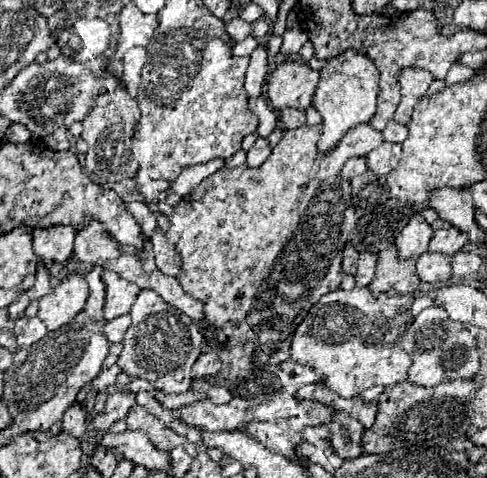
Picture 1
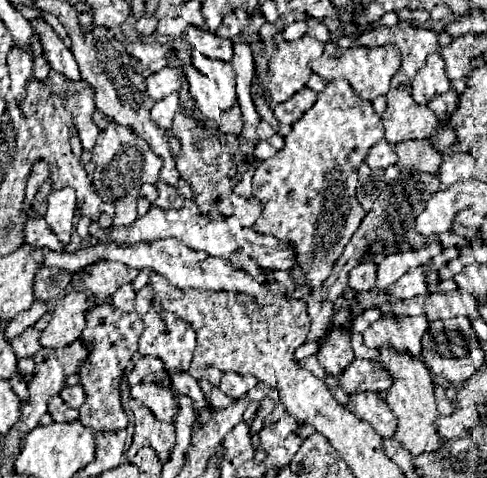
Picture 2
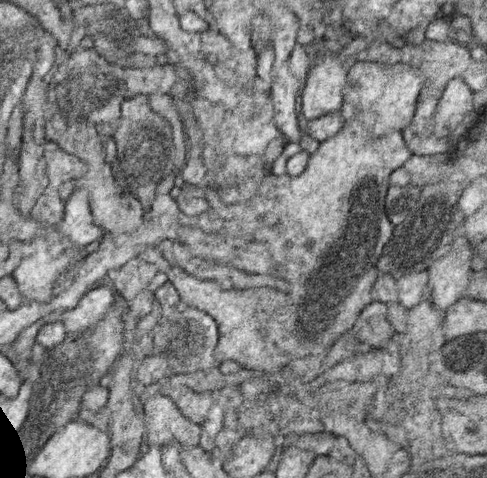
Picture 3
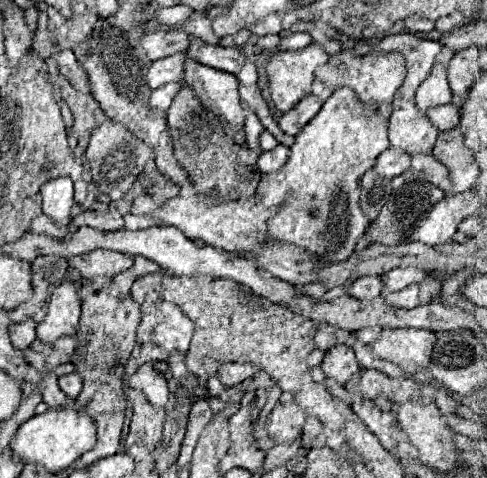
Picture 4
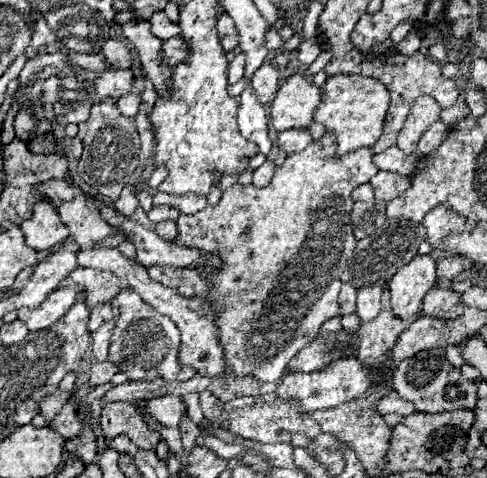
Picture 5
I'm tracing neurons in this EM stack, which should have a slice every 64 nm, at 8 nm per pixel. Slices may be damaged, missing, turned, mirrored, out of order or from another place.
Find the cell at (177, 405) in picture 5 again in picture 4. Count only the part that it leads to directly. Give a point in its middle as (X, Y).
(150, 380)

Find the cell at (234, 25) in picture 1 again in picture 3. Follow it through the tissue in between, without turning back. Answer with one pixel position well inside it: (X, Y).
(267, 58)

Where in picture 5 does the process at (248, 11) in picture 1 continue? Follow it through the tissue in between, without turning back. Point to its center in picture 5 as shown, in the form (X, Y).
(275, 44)

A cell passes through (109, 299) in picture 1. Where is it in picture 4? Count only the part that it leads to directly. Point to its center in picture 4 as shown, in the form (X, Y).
(97, 263)

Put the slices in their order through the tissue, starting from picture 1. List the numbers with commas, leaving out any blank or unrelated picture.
1, 5, 3, 2, 4

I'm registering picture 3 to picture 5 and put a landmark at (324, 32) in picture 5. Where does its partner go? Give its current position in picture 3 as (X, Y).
(351, 20)

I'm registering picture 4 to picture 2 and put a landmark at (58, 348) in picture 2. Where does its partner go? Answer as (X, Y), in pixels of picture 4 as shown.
(54, 337)

